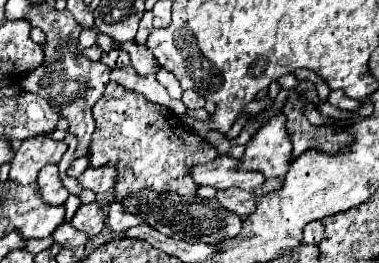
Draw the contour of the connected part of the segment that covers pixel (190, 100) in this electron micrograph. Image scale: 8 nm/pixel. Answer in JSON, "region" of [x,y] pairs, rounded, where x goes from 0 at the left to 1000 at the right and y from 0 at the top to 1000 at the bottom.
{"region":[[[485,346],[480,384],[485,384],[491,407],[507,407],[507,414],[528,414],[528,407],[538,407],[538,376],[533,376],[517,346]]]}

